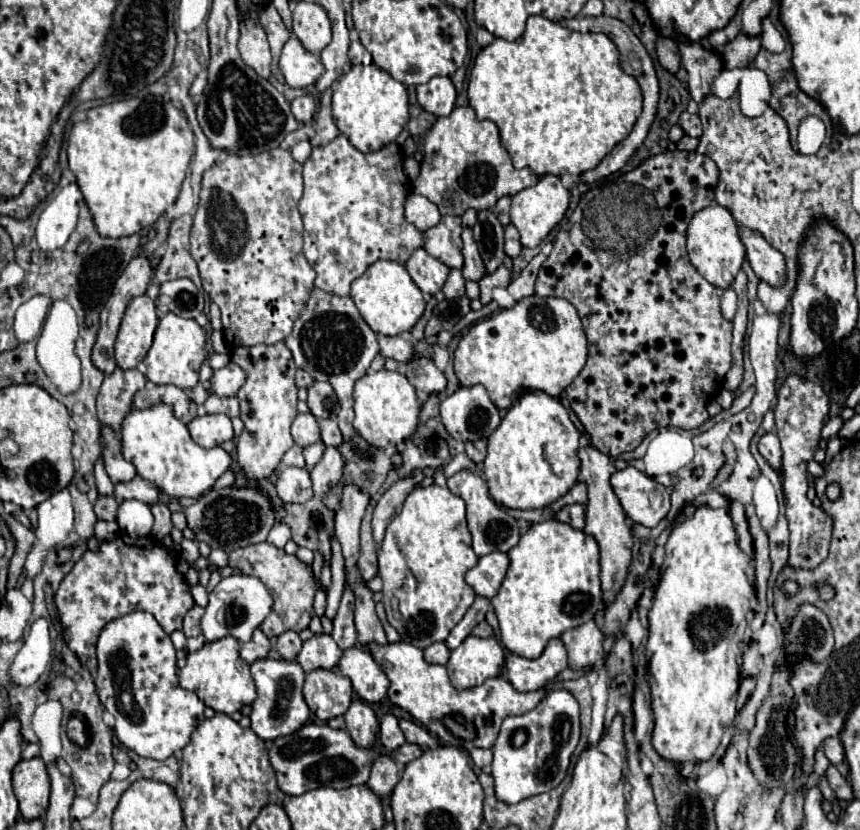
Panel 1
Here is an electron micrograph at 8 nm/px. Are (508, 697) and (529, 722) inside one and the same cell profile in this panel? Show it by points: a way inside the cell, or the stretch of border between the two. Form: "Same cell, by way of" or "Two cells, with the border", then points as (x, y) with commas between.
Two cells, with the border (491, 748), (498, 738), (502, 723), (506, 717), (518, 716), (535, 709), (535, 706), (538, 706), (539, 702), (555, 686)

